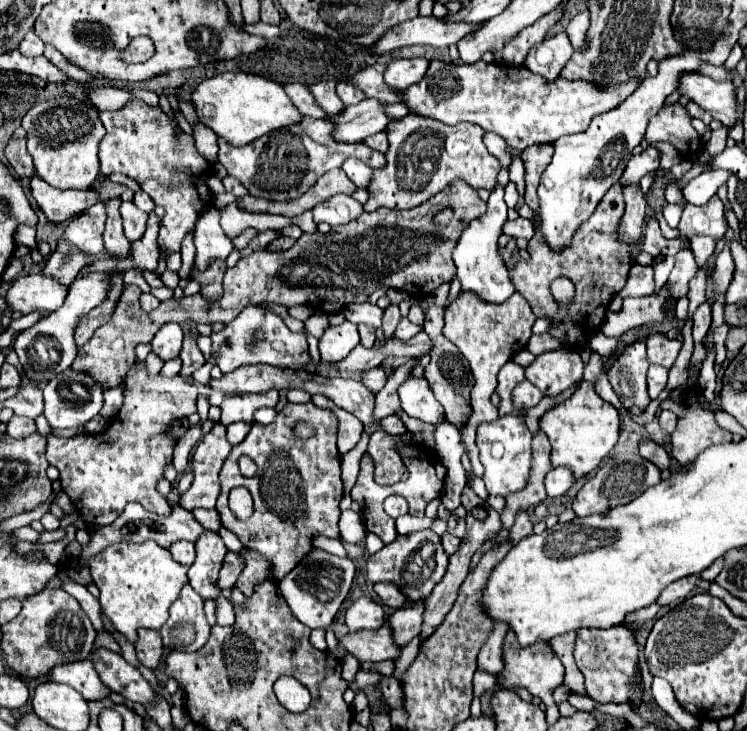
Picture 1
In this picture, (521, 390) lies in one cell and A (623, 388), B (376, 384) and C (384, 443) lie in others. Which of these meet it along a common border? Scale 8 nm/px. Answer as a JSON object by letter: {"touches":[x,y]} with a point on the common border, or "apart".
{"A":"apart","B":"apart","C":"apart"}

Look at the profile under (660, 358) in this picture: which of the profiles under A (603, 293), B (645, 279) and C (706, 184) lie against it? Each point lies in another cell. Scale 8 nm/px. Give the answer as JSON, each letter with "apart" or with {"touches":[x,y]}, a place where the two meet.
{"A":"apart","B":"apart","C":"apart"}

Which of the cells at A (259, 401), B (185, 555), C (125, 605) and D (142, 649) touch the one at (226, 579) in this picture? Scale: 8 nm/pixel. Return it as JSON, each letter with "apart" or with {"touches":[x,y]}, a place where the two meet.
{"A":"apart","B":"apart","C":"apart","D":"apart"}

